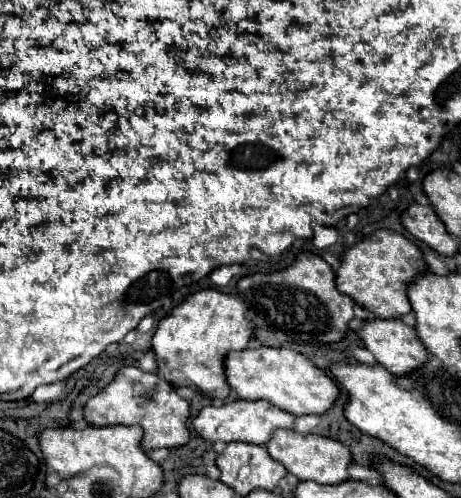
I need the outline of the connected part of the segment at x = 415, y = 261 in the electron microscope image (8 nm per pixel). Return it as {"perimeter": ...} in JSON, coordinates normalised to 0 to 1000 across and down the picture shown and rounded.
{"perimeter":[[[818,462],[805,482],[787,482],[753,502],[731,542],[731,578],[822,639],[870,639],[892,627],[883,598],[887,570],[922,546],[926,530],[900,486],[848,462]]]}

